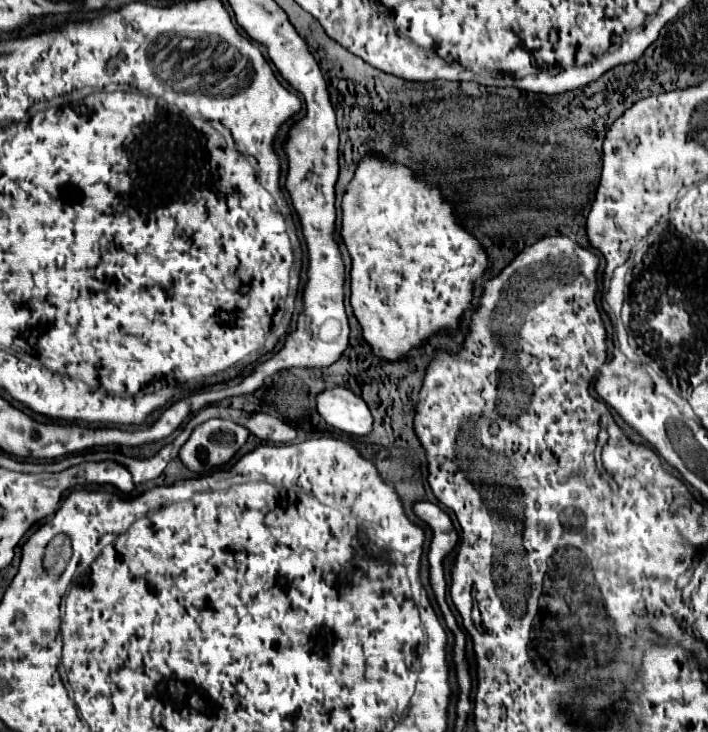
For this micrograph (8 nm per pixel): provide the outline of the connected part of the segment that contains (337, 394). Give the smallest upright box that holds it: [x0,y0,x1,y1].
[317,387,373,435]

